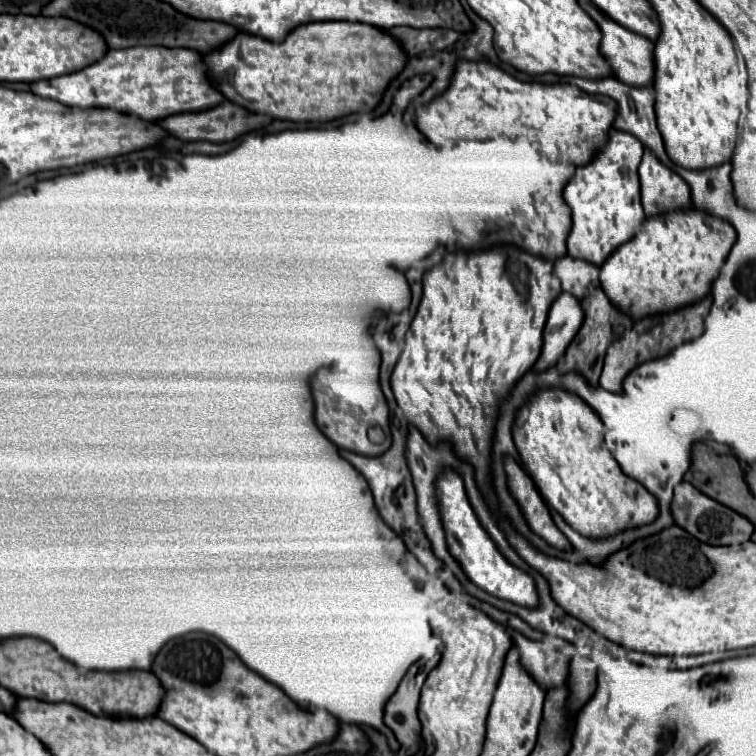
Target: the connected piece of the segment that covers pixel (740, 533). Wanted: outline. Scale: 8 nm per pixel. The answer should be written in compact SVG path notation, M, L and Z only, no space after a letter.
M679 483L675 487L673 517L675 517L675 523L681 525L681 529L685 529L687 533L691 533L693 537L697 537L707 545L741 545L751 541L751 535L755 533L755 525L747 517L703 495L691 483Z

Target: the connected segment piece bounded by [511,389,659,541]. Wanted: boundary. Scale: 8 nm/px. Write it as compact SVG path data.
M565 389L533 393L517 411L511 433L521 465L535 481L545 503L579 535L599 541L619 535L629 527L643 527L655 521L659 513L657 499L641 483L627 477L613 455L601 447L601 419L581 397L565 393Z

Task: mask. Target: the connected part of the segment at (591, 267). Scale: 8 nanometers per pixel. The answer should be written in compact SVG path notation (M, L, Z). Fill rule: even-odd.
M571 255L555 259L555 275L561 279L563 291L583 299L599 285L599 265Z

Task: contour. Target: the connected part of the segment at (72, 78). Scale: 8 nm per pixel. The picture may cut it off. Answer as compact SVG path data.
M111 49L99 61L81 71L53 77L49 81L35 81L29 87L31 93L59 101L65 107L115 109L145 121L157 121L187 111L203 111L225 101L225 97L207 81L201 55L193 49Z

